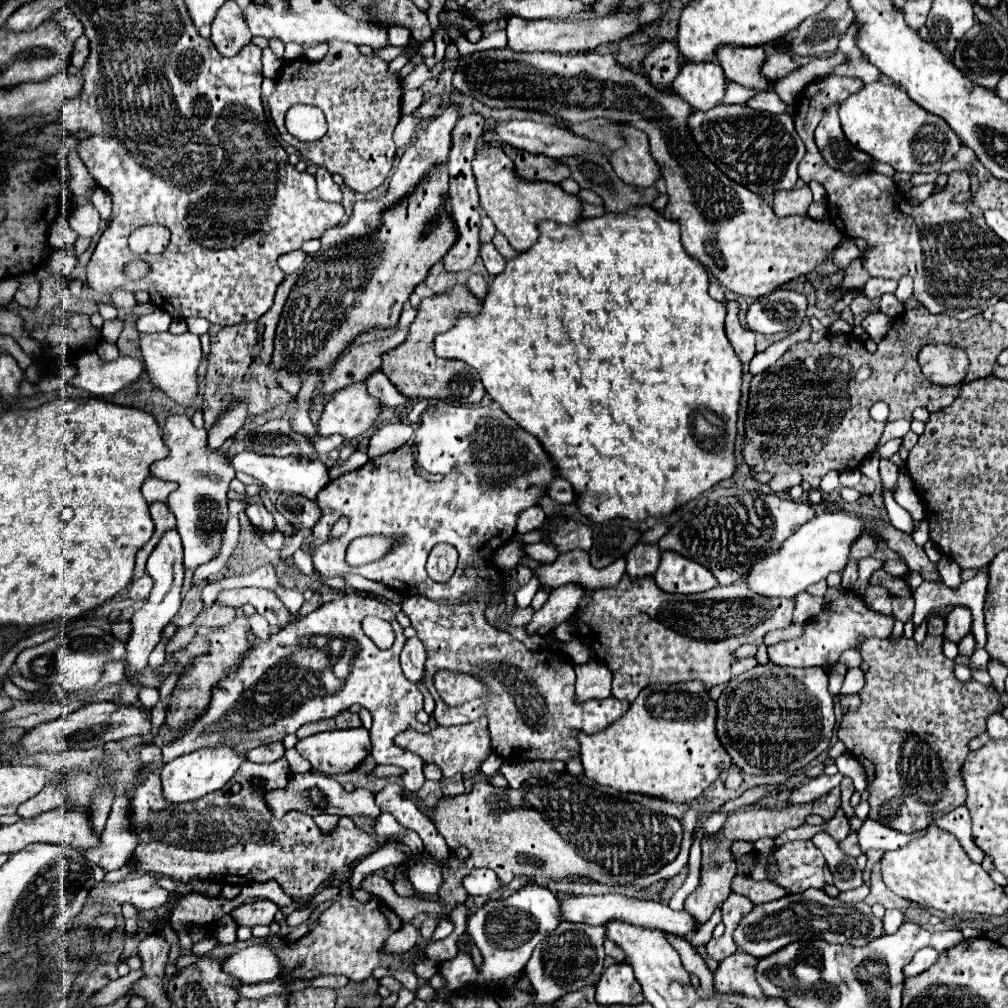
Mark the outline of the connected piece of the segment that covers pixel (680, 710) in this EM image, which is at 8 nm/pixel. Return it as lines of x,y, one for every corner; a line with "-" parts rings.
696,681
644,687
630,709
616,723
610,723
596,735
578,735
578,739
584,775
588,779
622,793
636,791
662,797
672,803
690,803
732,765
732,759
728,759
720,739
716,739
716,701
710,697
708,687

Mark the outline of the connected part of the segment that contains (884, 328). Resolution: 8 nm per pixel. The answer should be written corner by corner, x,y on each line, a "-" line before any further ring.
874,311
874,313
868,313
860,325
874,341
880,341
888,333
888,327
892,327
892,317
882,315
882,311

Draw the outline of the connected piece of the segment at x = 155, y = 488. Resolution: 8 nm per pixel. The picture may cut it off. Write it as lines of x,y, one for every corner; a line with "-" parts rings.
148,477
142,485
142,495
148,503
154,503
154,501
166,501
166,497
176,489
176,483
168,483
168,481
162,481
162,479
156,479
156,477

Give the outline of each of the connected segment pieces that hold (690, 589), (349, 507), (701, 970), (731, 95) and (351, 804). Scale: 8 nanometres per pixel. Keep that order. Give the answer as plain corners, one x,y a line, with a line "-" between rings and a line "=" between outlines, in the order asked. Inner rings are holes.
672,551
662,553
660,567
654,573
654,581
662,591
682,595
704,593
718,585
716,577
706,567
684,559
682,555
676,555
=
438,401
436,405
426,409
426,413
422,415
422,423
416,427
414,435
402,449
398,449
394,453
380,455
376,459
370,459
364,467
330,481
320,491
316,501
322,509
322,519
312,529
312,533
304,539
300,549
310,553
314,569
324,577
344,577
344,575
356,573
366,579
384,583
386,587
390,587
402,595
426,595
430,599
442,599
448,603
456,603
464,595
472,595
474,591
482,589
486,595
486,603
488,603
490,597
494,595
494,591
498,591
500,581
502,581
494,567
494,561
492,561
494,551
500,545
504,545
506,541
510,541
510,537
514,535
518,513
522,509
536,505
538,499
544,495
546,485
554,477
556,477
554,465
552,465
550,457
544,453
538,439
532,437
530,433
526,433
524,429
520,429
502,409
496,409
496,407
452,407
450,403
-
430,459
444,459
444,475
446,477
442,481
426,481
424,477
418,477
414,473
414,465
422,465
424,469
428,469
-
340,517
350,519
348,533
342,539
328,541
330,527
-
378,529
384,529
382,533
388,533
388,535
404,535
406,541
398,549
392,549
380,561
374,561
374,563
362,565
362,567
350,567
344,561
348,543
354,537
378,533
-
316,539
326,539
326,543
310,549
312,541
316,541
-
442,541
456,547
458,567
450,581
436,583
428,577
424,563
426,563
426,557
432,551
432,547
=
666,935
668,943
680,953
680,959
682,959
682,965
688,973
696,975
700,979
700,985
702,989
708,993
708,997
712,997
716,991
712,989
712,973
710,969
706,967
704,959
694,951
694,947
684,939
684,937
678,937
678,935
=
728,81
728,85
726,85
726,95
724,95
724,101
722,103
740,103
740,105
744,105
750,97
754,97
756,95
756,91
752,91
752,89
746,89
746,87
740,87
738,83
732,83
732,81
=
310,771
304,775
292,775
290,783
286,789
280,791
266,791
266,803
272,809
272,813
276,817
284,817
284,813
288,813
290,809
306,813
306,815
320,815
320,813
328,813
328,815
338,815
338,817
368,817
368,819
376,819
380,815
378,807
374,805
374,793
368,789
354,789
354,791
344,791
342,785
328,775

